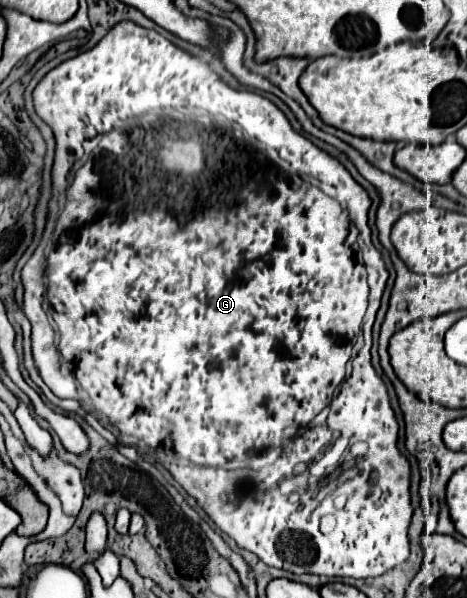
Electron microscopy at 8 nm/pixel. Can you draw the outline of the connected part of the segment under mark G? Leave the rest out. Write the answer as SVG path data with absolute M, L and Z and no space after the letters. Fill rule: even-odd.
M131 21L117 23L117 25L115 25L115 27L113 27L113 29L111 29L111 31L109 31L109 33L107 33L107 35L105 35L105 37L103 37L103 39L101 39L101 41L99 41L93 49L91 49L91 51L85 51L85 53L81 53L81 55L77 55L77 57L73 57L73 59L67 59L67 61L63 61L61 65L57 65L55 69L51 69L51 71L43 77L43 81L35 87L35 91L33 91L33 101L35 101L37 115L39 115L41 119L45 119L45 121L51 125L51 129L53 129L53 133L55 133L55 139L57 139L57 153L55 153L55 165L53 165L53 181L69 181L69 173L71 173L71 169L73 169L73 163L77 163L77 161L83 157L83 147L81 147L81 145L83 145L83 141L93 139L93 137L97 137L97 135L101 135L101 133L109 133L109 131L115 127L115 123L117 123L117 121L126 122L126 125L128 126L127 139L129 139L127 147L123 149L123 155L113 155L113 153L107 153L107 151L103 151L103 153L101 153L101 155L97 155L97 157L93 157L93 155L91 155L91 157L89 157L89 161L87 161L87 163L85 163L85 165L83 165L83 167L75 173L75 177L73 177L73 181L71 181L71 185L69 185L69 189L67 189L67 205L65 205L63 213L59 215L59 221L56 222L55 227L53 227L53 231L47 231L45 226L37 251L35 251L35 253L33 253L33 257L27 261L27 265L23 267L23 273L21 273L21 279L23 279L23 285L25 285L23 311L25 311L25 315L27 315L27 319L31 321L31 327L33 327L33 333L31 333L31 341L33 341L33 359L35 359L35 365L37 365L39 375L41 375L41 379L45 381L45 385L47 385L47 387L49 387L49 389L57 395L57 397L63 397L63 399L77 399L77 401L81 401L81 403L87 407L87 411L91 411L93 415L101 415L101 419L105 421L105 425L107 425L111 431L115 431L115 429L117 429L115 433L119 433L119 435L129 435L129 437L135 437L135 439L143 441L143 443L147 445L147 453L149 453L151 457L155 457L155 461L161 461L161 463L163 463L163 465L171 471L171 475L177 479L177 483L179 483L179 485L181 485L181 487L183 487L189 495L193 495L193 497L197 499L197 503L199 503L199 505L205 509L205 513L207 513L207 515L215 521L215 525L217 525L221 531L225 531L229 537L233 537L241 549L247 549L247 551L255 553L255 555L257 555L257 557L259 557L265 565L269 565L269 567L285 569L285 571L295 573L295 575L311 573L311 575L325 575L325 577L353 577L353 579L369 579L369 577L379 577L379 575L383 575L383 573L391 571L393 567L397 567L397 565L405 563L405 561L409 559L409 525L411 525L411 521L413 521L413 513L415 513L415 507L413 507L413 503L411 503L411 491L409 491L409 489L411 489L411 465L409 465L409 461L401 455L401 451L399 451L399 447L397 447L397 439L399 439L399 423L397 423L395 411L393 411L393 407L391 407L391 401L389 401L389 395L387 395L387 387L385 387L383 379L377 375L377 371L375 371L371 363L370 350L372 347L372 327L376 319L377 311L379 307L381 307L381 295L383 295L385 283L387 283L387 279L389 279L389 273L387 273L387 269L385 269L385 261L383 261L381 253L379 253L379 251L373 247L373 243L371 243L371 229L369 229L369 225L367 225L367 211L369 211L369 207L371 207L371 199L369 199L367 191L365 191L365 189L363 189L363 187L361 187L361 185L359 185L359 183L357 183L357 181L349 175L349 171L347 171L347 169L345 169L345 167L343 167L337 159L333 159L331 155L327 155L325 151L321 151L319 147L315 147L315 145L313 145L309 139L305 139L303 135L299 135L299 133L291 127L291 123L287 121L287 117L283 115L283 112L280 109L277 109L277 107L275 107L269 99L265 99L265 97L261 97L261 95L255 95L255 93L251 93L251 91L235 91L235 89L231 89L231 87L229 87L227 83L223 83L223 81L221 81L221 79L219 79L219 77L217 77L217 75L215 75L215 73L213 73L213 71L211 71L211 69L209 69L209 67L201 61L201 59L197 59L197 57L189 55L187 51L183 51L183 49L175 47L171 41L167 41L165 37L161 37L157 31L153 31L153 29L143 29L143 27L139 27L139 25L131 23ZM225 133L229 135L221 141L221 145L217 145L217 143L215 143L215 137L217 138L218 136L220 138ZM252 139L257 139L257 141L262 141L263 143L260 145L252 145ZM171 155L179 155L179 167L171 167L171 165L169 165ZM87 309L93 309L93 317L87 317ZM363 315L365 315L362 327L364 346L352 360L351 377L349 377L349 379L343 383L343 387L341 387L341 409L331 411L331 421L329 421L329 417L327 417L327 425L329 425L329 429L331 429L331 431L337 431L339 435L343 435L345 439L349 439L349 445L350 443L355 443L355 441L365 441L365 443L369 445L369 451L367 451L367 455L365 455L365 457L357 463L357 469L359 469L359 471L357 471L357 475L355 475L353 479L349 479L349 481L345 481L343 484L338 484L338 476L336 476L336 472L334 472L334 477L330 477L327 485L319 490L317 496L306 503L300 512L301 515L299 515L299 505L293 505L293 503L289 503L289 501L300 501L300 493L304 492L304 490L308 488L307 470L302 474L299 474L297 471L297 475L293 470L293 477L283 479L284 469L282 469L281 466L276 465L276 462L270 467L267 467L267 469L263 469L263 471L253 471L251 467L245 467L245 469L237 467L234 459L237 459L238 462L239 459L241 459L240 462L245 463L249 457L258 456L258 454L270 447L283 448L288 441L291 441L297 435L299 427L307 427L307 425L311 423L311 419L313 419L317 413L321 413L321 411L323 411L323 409L331 403L331 399L333 399L333 391L335 391L335 389L337 389L337 385L343 381L343 377L331 377L331 381L327 381L329 377L325 377L325 385L311 385L311 377L315 377L315 381L323 381L321 371L327 371L327 361L333 361L333 345L355 345L355 341L357 341L357 337L359 337L359 333L361 333L361 321L363 321ZM49 320L52 320L55 323L59 334L58 350L60 353L60 365L53 365L53 353L57 353L57 341L55 341L55 329L53 329L53 325L51 325L51 321ZM287 351L293 351L293 359L283 361L283 355L287 355ZM322 501L347 501L347 505L335 513L335 517L337 517L335 529L333 529L329 535L325 535L325 533L321 533L321 531L304 531L306 526L305 524L308 522L311 513Z

